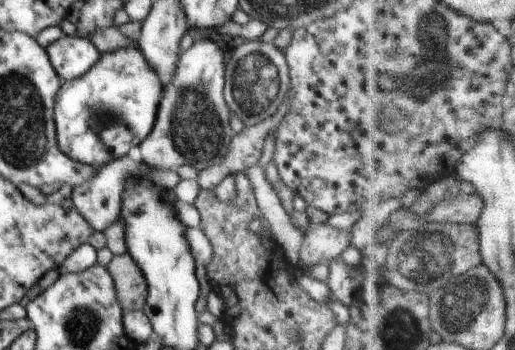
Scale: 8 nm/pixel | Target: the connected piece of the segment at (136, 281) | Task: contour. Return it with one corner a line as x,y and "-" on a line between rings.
128,252
115,255
107,269
123,311
143,311
148,293
147,281
132,256

